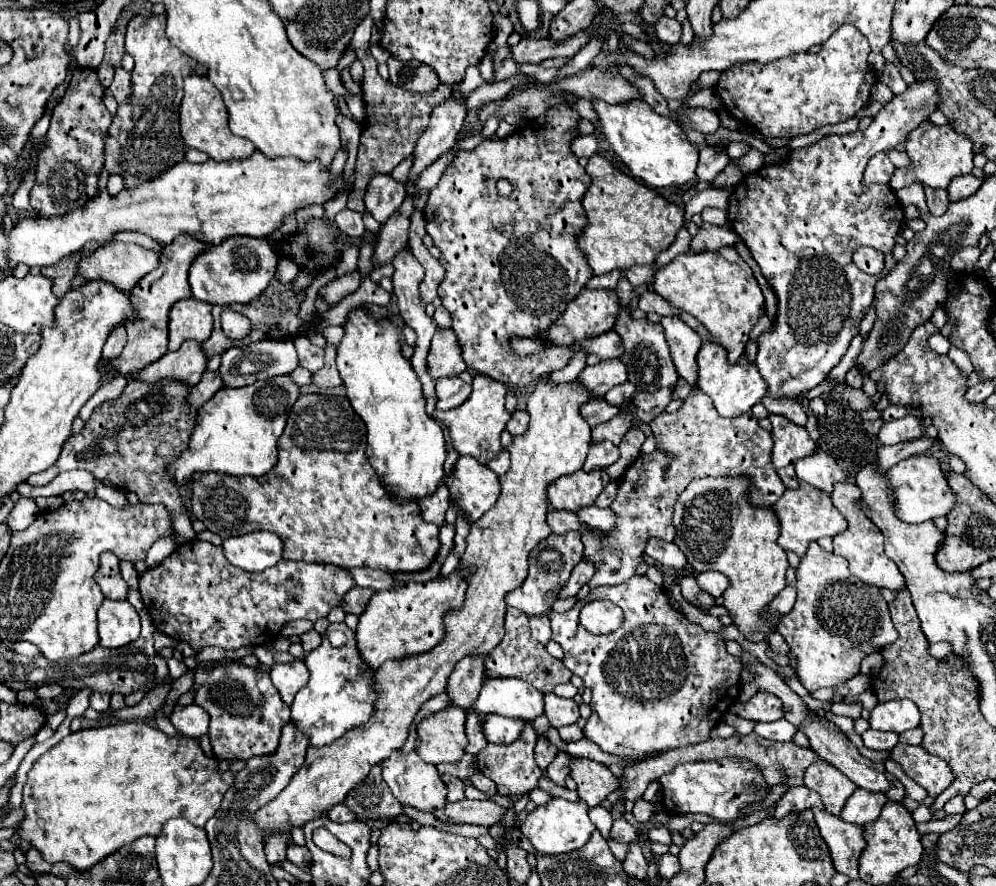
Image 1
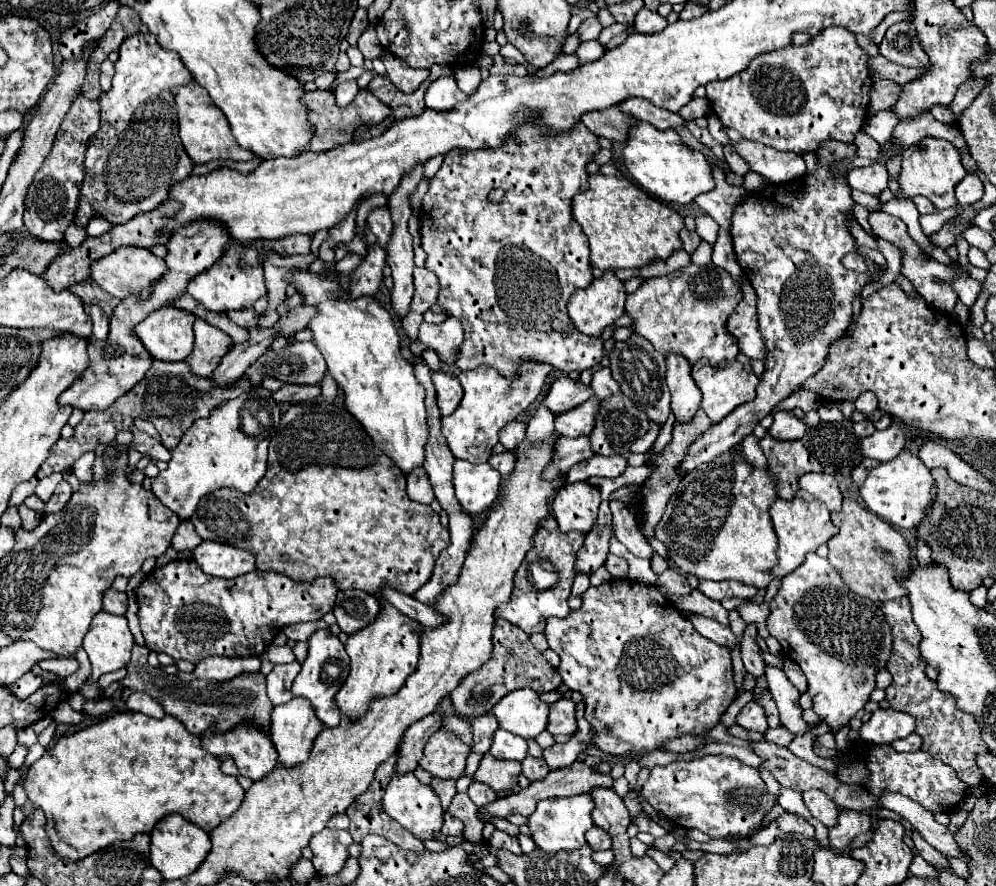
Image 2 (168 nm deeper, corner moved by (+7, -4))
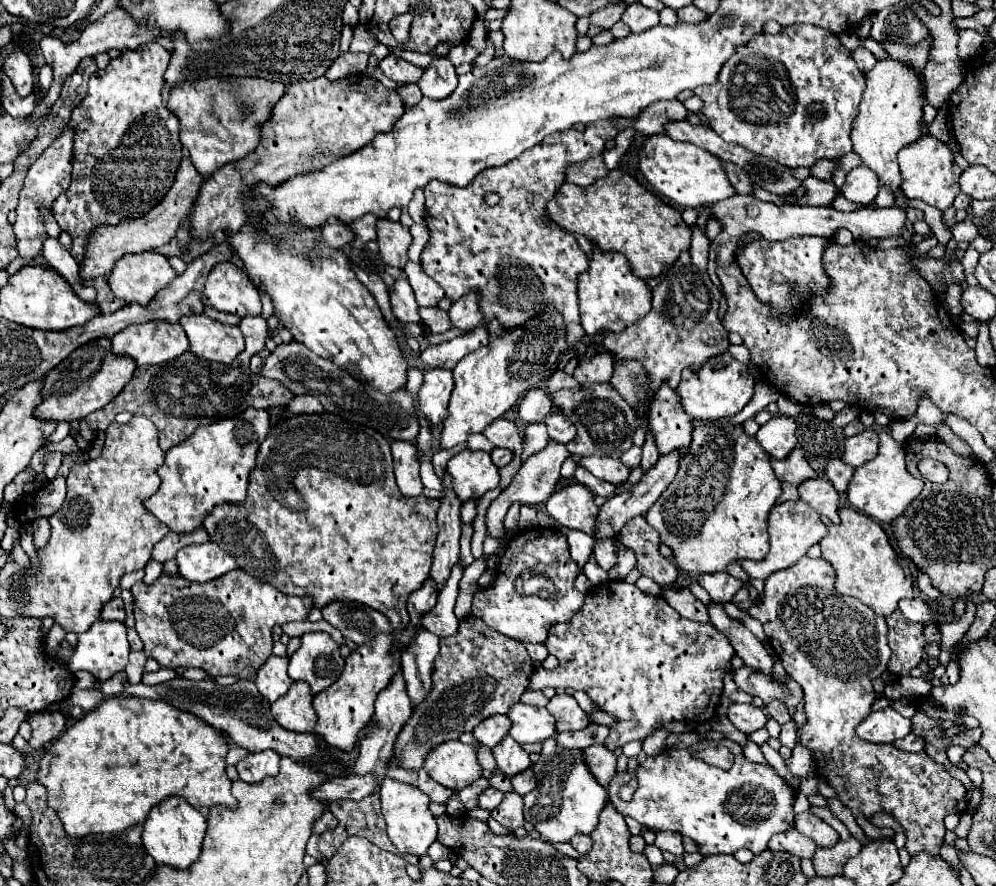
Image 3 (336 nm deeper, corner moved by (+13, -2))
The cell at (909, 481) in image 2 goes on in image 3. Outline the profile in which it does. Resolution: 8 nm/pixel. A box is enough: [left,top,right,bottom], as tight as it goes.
[846,432,924,524]

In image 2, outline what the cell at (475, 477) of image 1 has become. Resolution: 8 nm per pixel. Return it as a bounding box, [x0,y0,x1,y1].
[452,460,502,516]

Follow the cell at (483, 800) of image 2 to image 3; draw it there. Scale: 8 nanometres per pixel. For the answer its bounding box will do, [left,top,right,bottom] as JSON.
[478,786,504,810]

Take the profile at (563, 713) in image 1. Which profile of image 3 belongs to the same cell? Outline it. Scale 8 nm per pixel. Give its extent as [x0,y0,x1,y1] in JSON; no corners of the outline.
[548,694,590,732]

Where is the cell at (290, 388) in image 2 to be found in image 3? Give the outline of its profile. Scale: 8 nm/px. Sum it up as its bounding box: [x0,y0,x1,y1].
[84,316,294,446]

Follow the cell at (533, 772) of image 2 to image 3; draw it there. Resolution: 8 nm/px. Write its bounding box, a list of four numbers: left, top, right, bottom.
[512,766,536,796]

